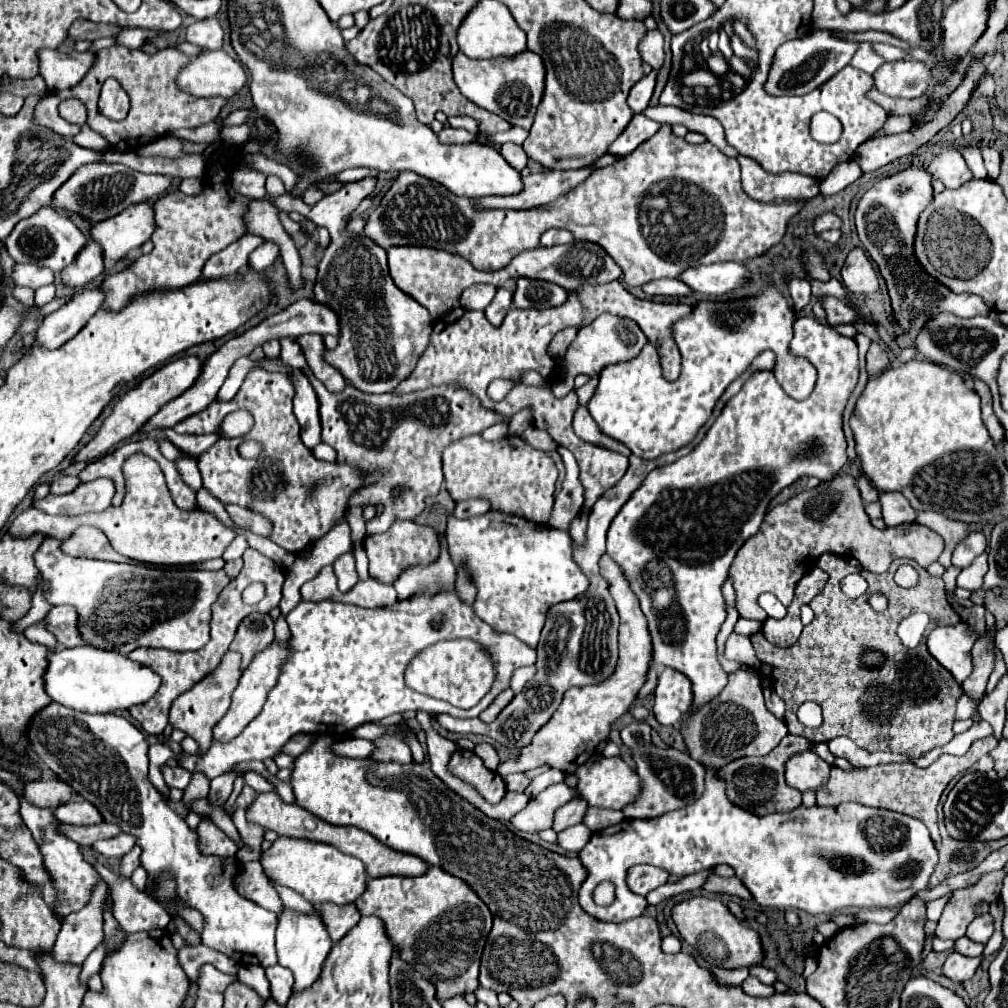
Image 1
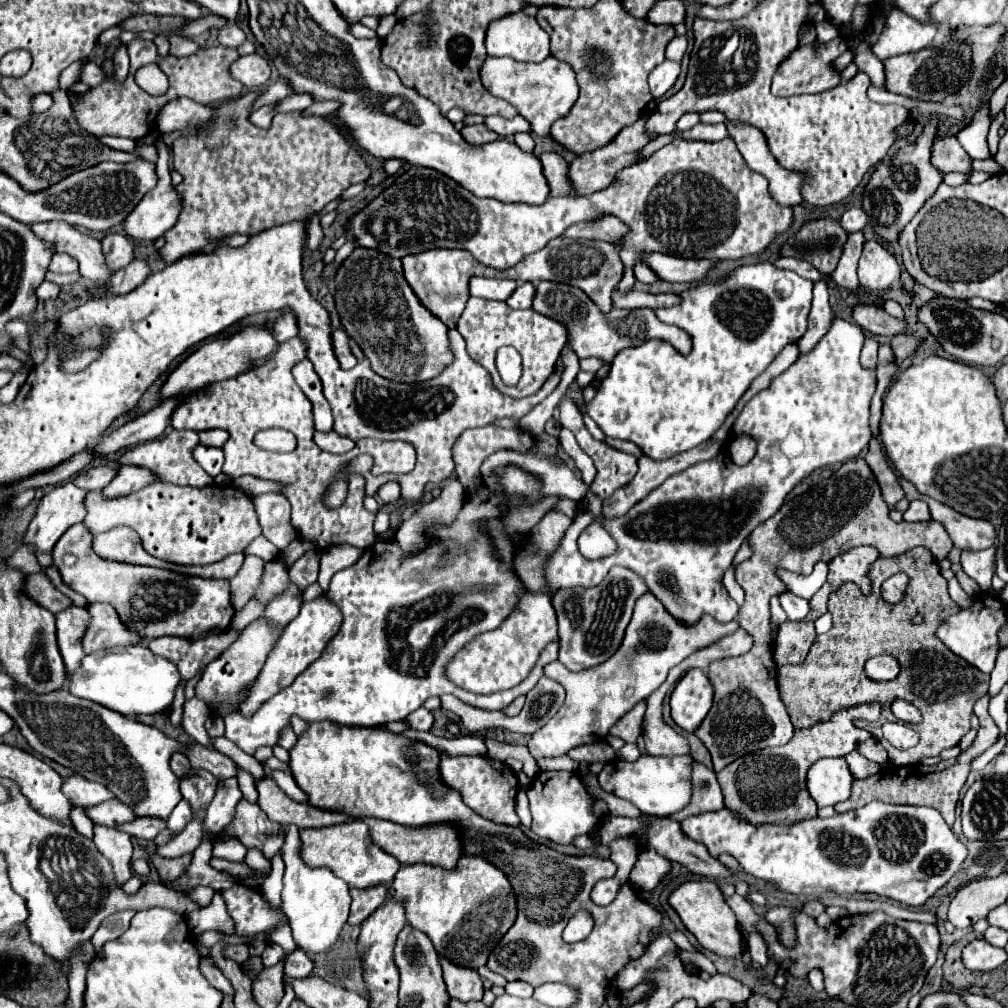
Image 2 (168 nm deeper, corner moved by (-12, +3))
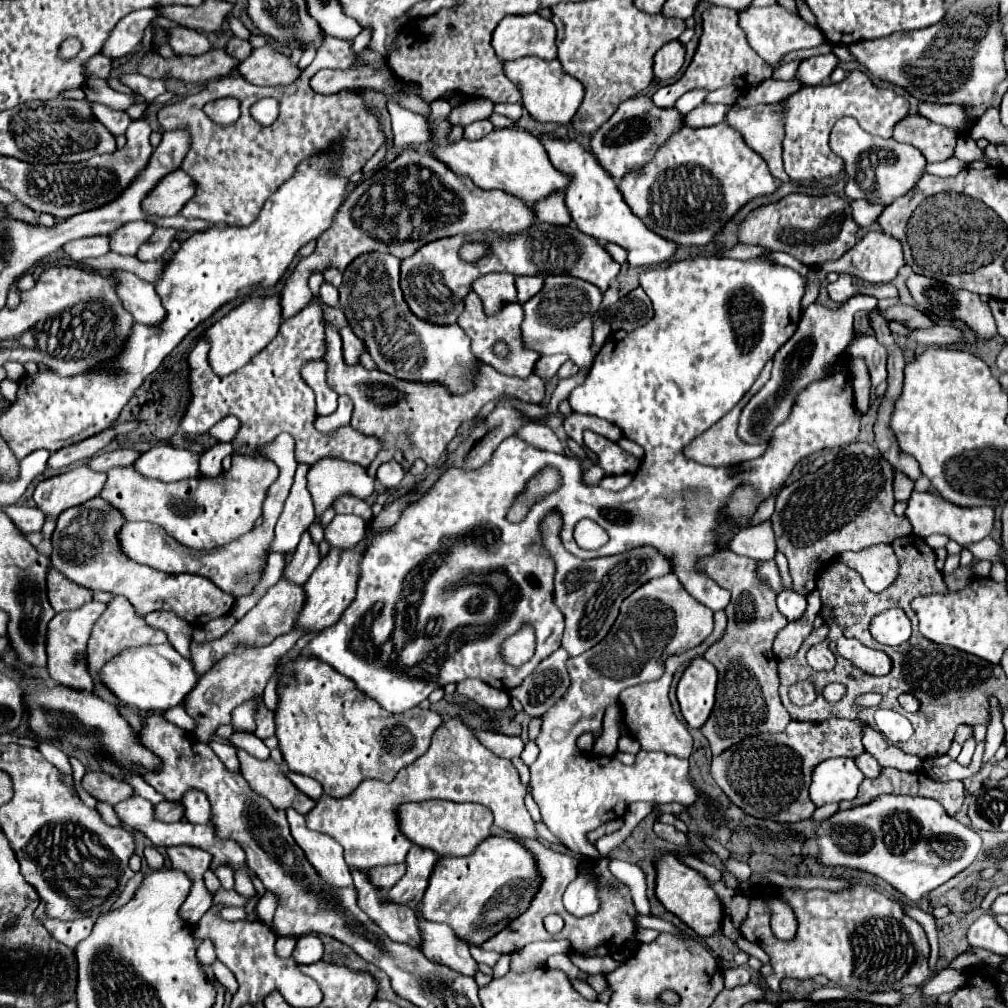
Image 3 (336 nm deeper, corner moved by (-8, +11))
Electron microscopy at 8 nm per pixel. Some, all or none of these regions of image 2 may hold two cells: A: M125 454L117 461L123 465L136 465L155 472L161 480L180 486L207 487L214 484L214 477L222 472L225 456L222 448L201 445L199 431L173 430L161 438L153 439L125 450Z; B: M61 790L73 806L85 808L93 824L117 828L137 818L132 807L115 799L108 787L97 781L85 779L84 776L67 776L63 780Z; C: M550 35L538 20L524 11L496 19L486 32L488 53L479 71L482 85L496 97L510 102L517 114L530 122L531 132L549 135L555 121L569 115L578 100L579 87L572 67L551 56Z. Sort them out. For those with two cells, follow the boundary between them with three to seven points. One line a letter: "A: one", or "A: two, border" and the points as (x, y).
A: two, border (200, 443), (192, 452), (193, 458), (213, 478)
B: two, border (113, 797), (99, 802), (85, 808)
C: two, border (550, 56), (539, 62), (520, 61), (508, 56), (489, 57)

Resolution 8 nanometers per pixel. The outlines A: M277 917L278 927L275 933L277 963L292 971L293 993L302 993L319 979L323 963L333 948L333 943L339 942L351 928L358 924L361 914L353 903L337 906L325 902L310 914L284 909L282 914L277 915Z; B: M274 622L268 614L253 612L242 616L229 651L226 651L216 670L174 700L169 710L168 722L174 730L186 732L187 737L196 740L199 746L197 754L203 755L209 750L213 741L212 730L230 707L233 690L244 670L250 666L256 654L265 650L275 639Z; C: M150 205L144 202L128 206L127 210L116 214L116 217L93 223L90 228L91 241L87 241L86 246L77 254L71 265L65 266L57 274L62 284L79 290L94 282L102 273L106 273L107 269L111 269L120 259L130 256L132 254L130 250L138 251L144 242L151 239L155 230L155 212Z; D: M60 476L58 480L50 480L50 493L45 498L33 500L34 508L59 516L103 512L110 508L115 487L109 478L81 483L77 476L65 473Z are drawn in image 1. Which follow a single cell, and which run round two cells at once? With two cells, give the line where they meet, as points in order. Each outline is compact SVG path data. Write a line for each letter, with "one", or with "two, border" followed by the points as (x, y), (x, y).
A: two, border (318, 908), (323, 926), (333, 942)
B: two, border (229, 651), (237, 651), (239, 653), (239, 669), (241, 673)
C: two, border (91, 241), (101, 250), (101, 256), (106, 269)
D: two, border (80, 482), (68, 493), (50, 493)

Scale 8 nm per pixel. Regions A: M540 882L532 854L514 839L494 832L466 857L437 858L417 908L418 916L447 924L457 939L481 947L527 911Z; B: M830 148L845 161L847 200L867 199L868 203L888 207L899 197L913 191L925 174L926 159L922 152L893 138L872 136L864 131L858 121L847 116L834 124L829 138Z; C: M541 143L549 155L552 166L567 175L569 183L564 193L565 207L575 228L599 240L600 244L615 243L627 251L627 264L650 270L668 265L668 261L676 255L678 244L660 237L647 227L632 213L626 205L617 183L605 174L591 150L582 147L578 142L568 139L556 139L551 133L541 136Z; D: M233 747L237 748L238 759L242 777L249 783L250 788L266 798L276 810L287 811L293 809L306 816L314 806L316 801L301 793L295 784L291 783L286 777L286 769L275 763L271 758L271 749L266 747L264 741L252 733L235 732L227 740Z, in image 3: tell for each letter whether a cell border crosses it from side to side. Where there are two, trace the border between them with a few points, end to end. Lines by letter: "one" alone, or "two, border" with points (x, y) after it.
A: one
B: one
C: one
D: two, border (237, 748), (239, 747), (260, 759), (270, 758)

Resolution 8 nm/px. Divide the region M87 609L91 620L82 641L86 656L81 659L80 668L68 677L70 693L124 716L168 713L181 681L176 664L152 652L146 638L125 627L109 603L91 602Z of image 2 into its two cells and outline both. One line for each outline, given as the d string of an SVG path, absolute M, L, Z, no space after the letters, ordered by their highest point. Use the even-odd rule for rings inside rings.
M91 602L87 609L91 620L82 641L86 654L146 642L145 637L124 626L116 608L109 603Z
M142 642L86 654L81 659L80 668L69 675L67 689L81 699L99 703L124 716L135 717L168 713L180 681L181 675L176 664L152 652L146 642Z

